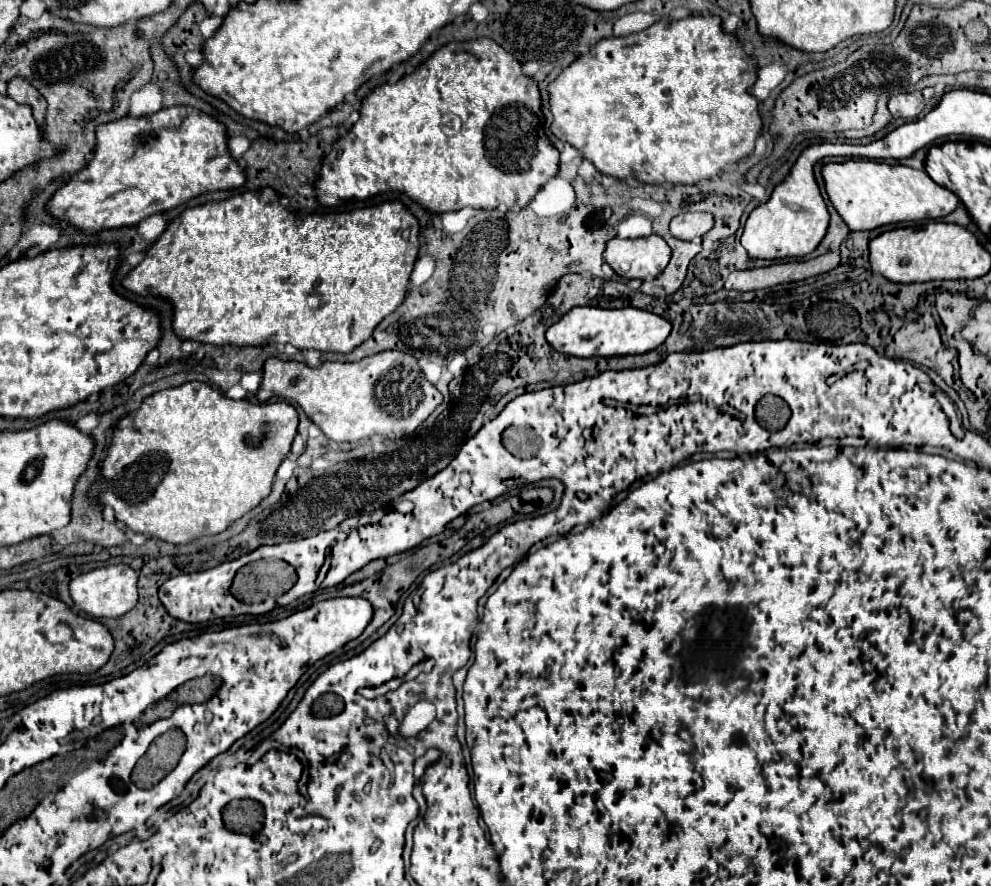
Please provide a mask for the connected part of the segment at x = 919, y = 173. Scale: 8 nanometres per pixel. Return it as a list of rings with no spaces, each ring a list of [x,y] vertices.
[[[846,160],[822,166],[826,194],[850,230],[874,230],[896,222],[936,220],[958,206],[958,198],[938,186],[924,170],[910,166],[890,166],[874,160]]]

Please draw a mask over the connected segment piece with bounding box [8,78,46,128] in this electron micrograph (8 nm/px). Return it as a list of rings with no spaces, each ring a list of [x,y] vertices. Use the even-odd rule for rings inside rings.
[[[14,78],[8,82],[8,96],[18,104],[28,104],[34,112],[34,120],[38,122],[38,128],[44,128],[46,100],[34,86],[30,86],[24,78]]]

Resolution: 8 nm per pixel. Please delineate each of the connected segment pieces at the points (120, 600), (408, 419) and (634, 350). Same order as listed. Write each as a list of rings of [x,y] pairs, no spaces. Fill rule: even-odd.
[[[114,564],[96,568],[92,572],[80,574],[74,580],[70,580],[68,590],[74,604],[86,612],[92,618],[120,618],[126,612],[130,612],[138,602],[138,590],[136,590],[138,574],[128,564]]]
[[[384,350],[346,364],[324,362],[320,368],[268,358],[256,396],[260,402],[284,398],[300,404],[310,422],[334,442],[358,442],[376,434],[402,438],[414,432],[442,402],[442,394],[424,378],[416,358],[400,350]]]
[[[574,308],[564,314],[556,324],[546,330],[546,342],[570,356],[590,358],[590,356],[626,356],[626,354],[646,354],[658,348],[670,334],[670,322],[658,314],[638,310],[638,308]]]

